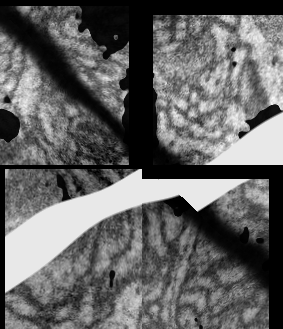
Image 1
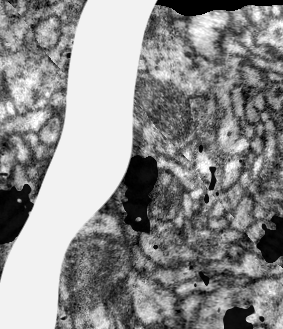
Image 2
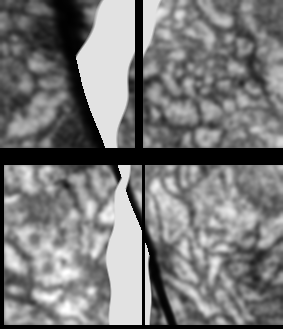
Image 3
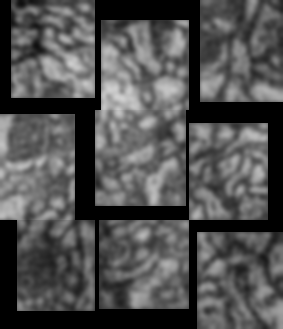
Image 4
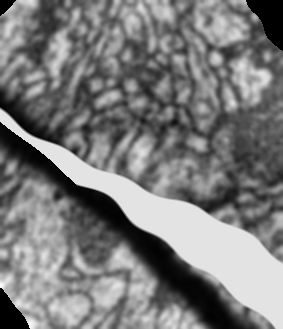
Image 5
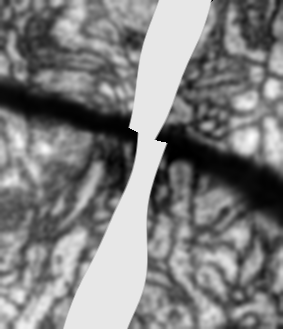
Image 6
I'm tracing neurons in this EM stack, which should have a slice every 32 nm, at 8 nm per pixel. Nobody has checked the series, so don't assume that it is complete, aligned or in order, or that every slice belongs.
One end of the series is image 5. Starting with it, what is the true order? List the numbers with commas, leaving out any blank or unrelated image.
5, 2, 1, 6, 4, 3

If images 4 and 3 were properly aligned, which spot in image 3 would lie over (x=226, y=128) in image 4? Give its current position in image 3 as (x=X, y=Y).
(x=190, y=315)

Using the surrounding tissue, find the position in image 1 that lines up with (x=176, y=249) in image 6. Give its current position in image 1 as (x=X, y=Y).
(x=170, y=286)

